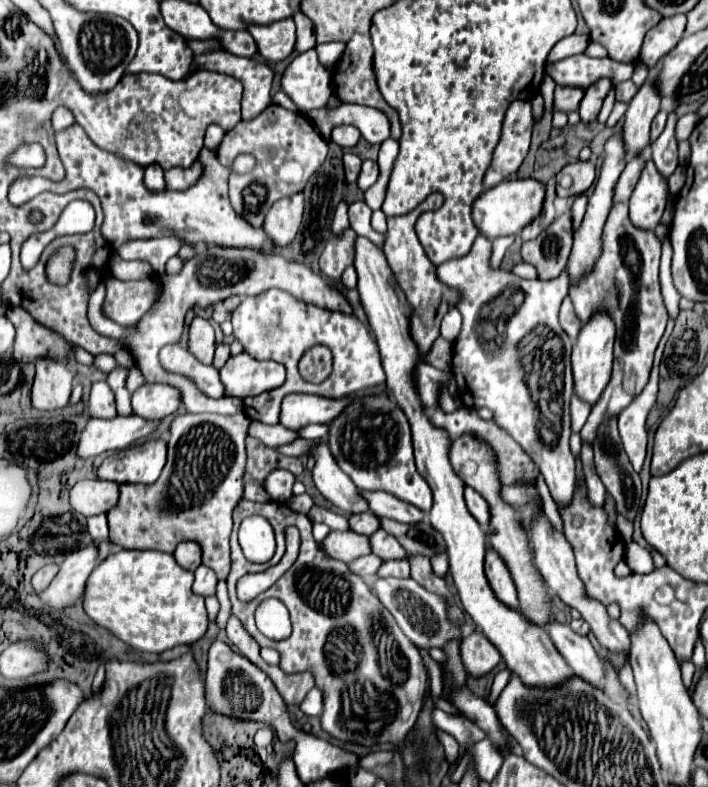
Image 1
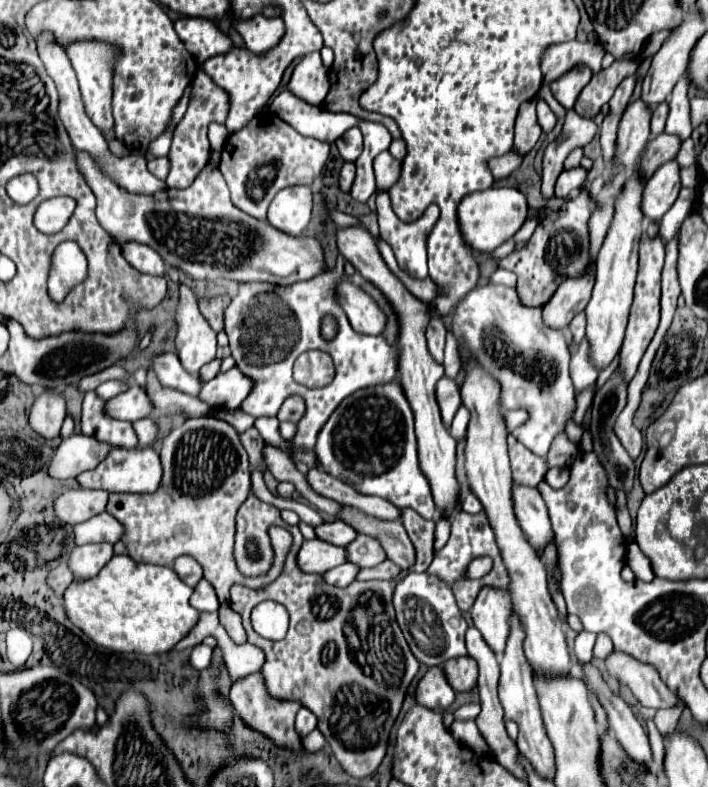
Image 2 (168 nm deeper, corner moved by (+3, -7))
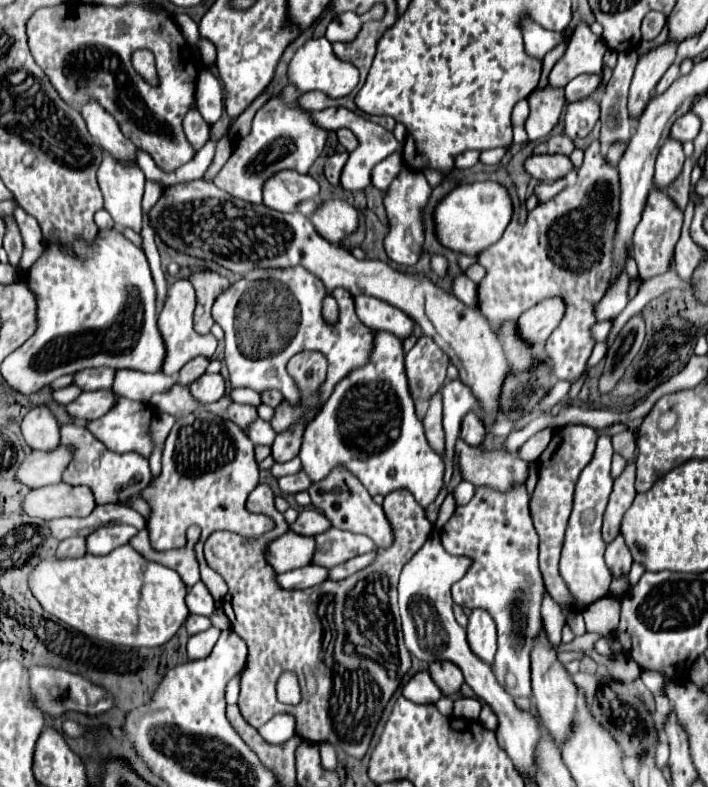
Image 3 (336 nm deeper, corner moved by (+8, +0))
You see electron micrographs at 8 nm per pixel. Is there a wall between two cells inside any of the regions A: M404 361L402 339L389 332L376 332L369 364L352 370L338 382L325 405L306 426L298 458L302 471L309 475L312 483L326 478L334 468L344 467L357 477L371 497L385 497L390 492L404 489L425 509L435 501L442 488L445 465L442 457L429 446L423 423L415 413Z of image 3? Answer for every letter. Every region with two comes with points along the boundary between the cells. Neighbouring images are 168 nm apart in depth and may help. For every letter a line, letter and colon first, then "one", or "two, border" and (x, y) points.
A: one

